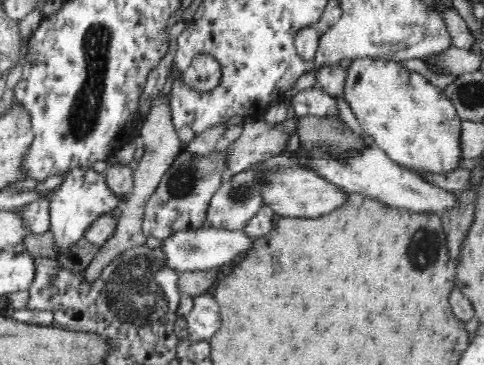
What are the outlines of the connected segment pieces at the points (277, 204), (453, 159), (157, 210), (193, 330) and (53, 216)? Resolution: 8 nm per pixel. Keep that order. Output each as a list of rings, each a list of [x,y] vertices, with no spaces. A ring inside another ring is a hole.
[[[308,167],[286,168],[270,171],[268,186],[264,190],[263,199],[275,214],[292,219],[318,219],[330,215],[333,211],[344,207],[349,202],[349,194],[339,188],[333,181],[320,177],[316,171]]]
[[[353,59],[346,70],[342,94],[355,114],[365,135],[372,136],[374,146],[380,147],[399,165],[415,173],[446,174],[460,168],[464,155],[462,119],[458,117],[453,101],[423,75],[409,71],[401,63],[383,59]]]
[[[183,148],[164,173],[156,192],[146,202],[142,224],[144,235],[147,238],[153,236],[155,239],[164,240],[174,232],[205,226],[211,199],[220,189],[226,176],[226,158],[228,149],[215,149],[207,155],[192,155],[192,152],[188,153],[188,150]]]
[[[208,292],[193,297],[193,310],[187,316],[189,340],[208,342],[221,326],[220,305]]]
[[[74,167],[67,172],[67,176],[62,184],[58,186],[53,198],[49,204],[50,214],[50,232],[54,235],[55,255],[53,260],[58,264],[59,255],[68,251],[72,246],[75,246],[82,238],[84,238],[85,230],[88,230],[101,215],[111,214],[116,208],[120,208],[127,202],[129,196],[117,196],[110,191],[105,180],[104,173],[98,173],[92,168]]]

